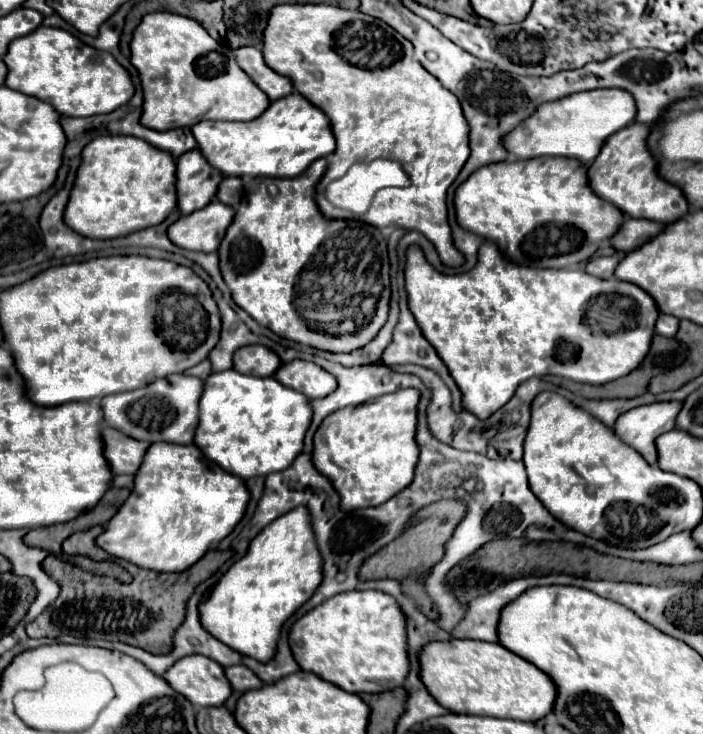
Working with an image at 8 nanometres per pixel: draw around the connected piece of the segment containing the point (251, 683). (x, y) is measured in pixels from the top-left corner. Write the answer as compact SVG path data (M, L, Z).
M240 664L224 668L224 674L226 674L232 690L236 690L236 692L246 692L246 690L262 686L262 682L252 674L252 670L248 670L246 666L240 666Z

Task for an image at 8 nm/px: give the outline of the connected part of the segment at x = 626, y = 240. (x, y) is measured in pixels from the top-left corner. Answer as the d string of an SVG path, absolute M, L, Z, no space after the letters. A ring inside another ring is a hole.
M626 218L620 224L618 232L610 238L610 246L614 246L620 252L632 252L634 248L638 248L644 242L648 242L650 238L654 238L662 228L664 228L664 224L652 224L650 220Z

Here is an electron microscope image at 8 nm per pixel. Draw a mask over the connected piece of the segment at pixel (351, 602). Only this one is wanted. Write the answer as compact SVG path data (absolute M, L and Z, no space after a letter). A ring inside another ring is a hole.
M376 590L342 592L324 600L290 626L288 644L300 670L312 672L344 692L392 690L408 674L404 614L392 596Z

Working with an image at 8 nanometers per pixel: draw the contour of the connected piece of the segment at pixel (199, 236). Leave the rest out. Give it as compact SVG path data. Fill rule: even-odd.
M212 200L206 208L178 218L168 228L168 238L184 248L196 252L216 252L228 224L232 222L232 208Z

